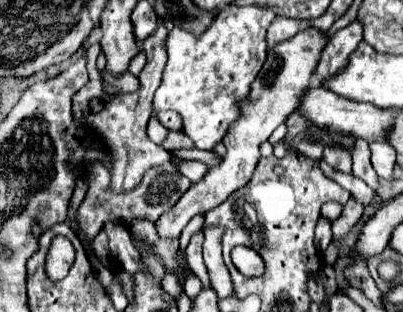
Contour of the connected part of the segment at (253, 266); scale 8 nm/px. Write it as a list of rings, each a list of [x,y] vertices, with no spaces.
[[[235,247],[231,251],[231,259],[233,259],[233,265],[243,273],[243,275],[249,275],[249,277],[257,277],[263,273],[265,265],[263,265],[263,259],[259,257],[259,253],[255,253],[253,249],[249,247]]]

